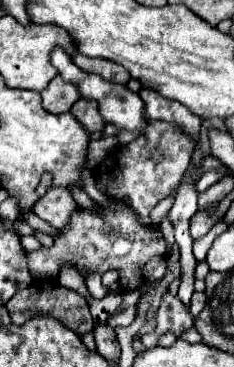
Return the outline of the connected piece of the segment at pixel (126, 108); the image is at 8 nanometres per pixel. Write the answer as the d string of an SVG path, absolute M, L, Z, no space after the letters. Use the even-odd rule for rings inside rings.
M61 46L53 48L53 52L51 52L51 64L57 68L59 76L65 82L71 82L71 84L75 84L79 88L81 98L89 98L89 100L95 100L99 104L99 114L103 116L103 120L107 124L113 124L117 130L141 130L141 132L145 132L149 120L145 118L145 104L141 102L139 94L131 92L123 84L113 84L113 82L107 82L107 80L99 78L97 74L89 74L89 72L77 70L71 54L65 48L61 48Z

